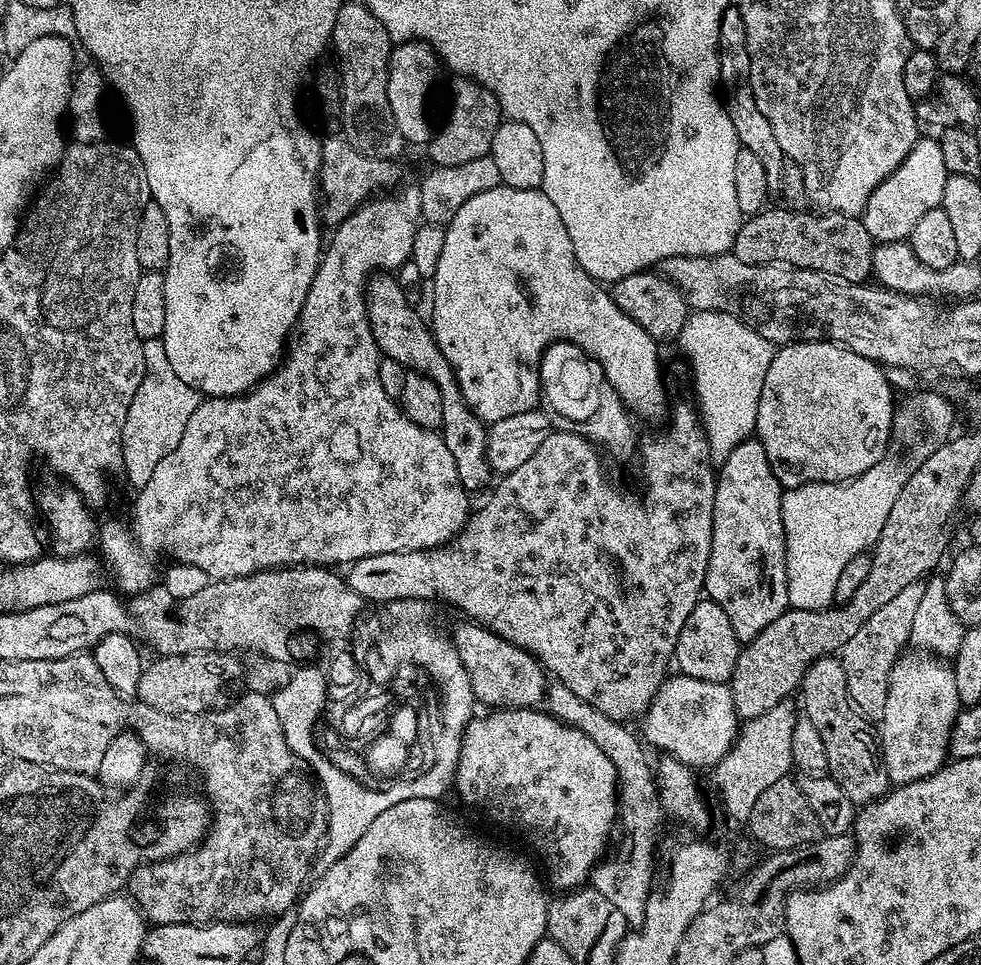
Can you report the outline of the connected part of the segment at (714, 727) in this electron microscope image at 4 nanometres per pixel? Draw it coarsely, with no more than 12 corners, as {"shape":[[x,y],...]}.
{"shape":[[669,675],[642,736],[694,770],[730,751],[728,684]]}

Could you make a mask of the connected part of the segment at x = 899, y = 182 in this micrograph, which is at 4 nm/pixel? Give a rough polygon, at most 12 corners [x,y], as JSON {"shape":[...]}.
{"shape":[[921,138],[870,194],[876,244],[907,241],[940,207],[950,173],[939,139]]}

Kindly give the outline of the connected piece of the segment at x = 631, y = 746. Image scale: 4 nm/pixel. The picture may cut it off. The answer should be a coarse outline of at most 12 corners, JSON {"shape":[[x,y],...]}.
{"shape":[[559,682],[547,711],[616,767],[620,841],[590,884],[643,917],[662,821],[656,774],[631,727]]}

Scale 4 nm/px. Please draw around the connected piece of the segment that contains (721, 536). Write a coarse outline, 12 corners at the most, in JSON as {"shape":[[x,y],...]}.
{"shape":[[762,442],[718,468],[704,592],[741,642],[787,612]]}

